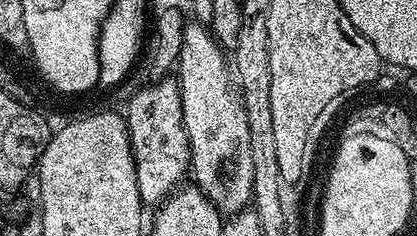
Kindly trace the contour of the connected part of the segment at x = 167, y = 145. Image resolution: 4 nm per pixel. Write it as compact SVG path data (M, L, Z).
M163 78L147 83L147 88L142 88L130 101L126 104L126 112L124 111L124 119L126 121L126 129L130 135L130 145L132 146L132 154L134 155L134 165L136 166L136 186L140 190L140 198L143 205L157 206L170 195L171 191L183 183L182 175L187 175L190 167L190 143L188 142L188 134L184 130L184 110L182 109L182 99L180 98L180 86L177 79Z

